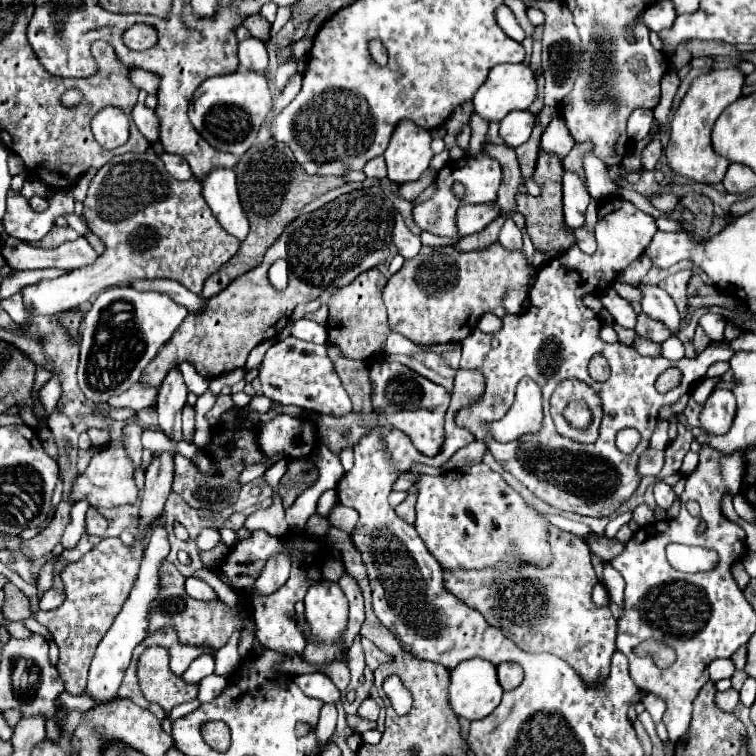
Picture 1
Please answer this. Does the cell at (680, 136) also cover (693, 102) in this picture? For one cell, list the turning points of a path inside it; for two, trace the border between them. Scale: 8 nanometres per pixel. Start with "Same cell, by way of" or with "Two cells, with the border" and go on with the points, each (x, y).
Same cell, by way of (685, 133)

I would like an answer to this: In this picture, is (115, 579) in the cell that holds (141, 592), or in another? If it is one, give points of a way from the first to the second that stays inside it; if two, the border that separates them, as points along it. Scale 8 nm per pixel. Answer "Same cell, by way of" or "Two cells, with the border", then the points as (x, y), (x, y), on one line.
Two cells, with the border (105, 635), (129, 597), (129, 592), (138, 576), (141, 560), (144, 556), (145, 542)

